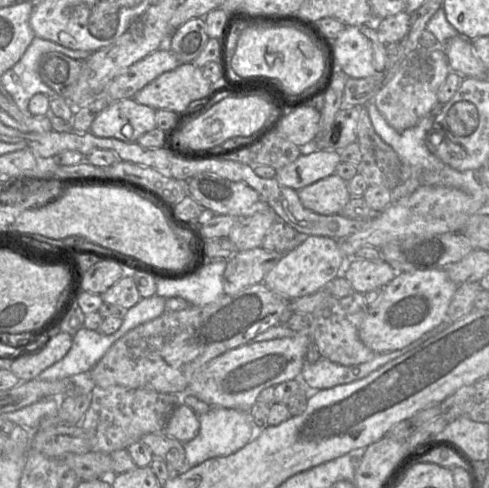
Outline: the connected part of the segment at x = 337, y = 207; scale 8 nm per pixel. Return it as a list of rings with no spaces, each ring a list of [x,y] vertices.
[[[330,175],[298,190],[303,205],[321,215],[341,214],[351,199],[348,182]]]

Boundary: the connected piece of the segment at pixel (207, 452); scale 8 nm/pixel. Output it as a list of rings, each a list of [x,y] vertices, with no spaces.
[[[212,407],[207,413],[199,415],[199,423],[198,435],[191,441],[182,443],[186,454],[186,465],[190,468],[211,458],[229,456],[243,448],[254,438],[248,411]]]

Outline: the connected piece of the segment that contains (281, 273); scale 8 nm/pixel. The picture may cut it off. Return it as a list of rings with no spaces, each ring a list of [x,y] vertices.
[[[307,236],[300,245],[289,251],[279,260],[279,262],[266,274],[263,283],[280,296],[293,300],[327,288],[337,276],[345,278],[346,271],[346,258],[342,255],[339,249],[338,240],[325,236]]]

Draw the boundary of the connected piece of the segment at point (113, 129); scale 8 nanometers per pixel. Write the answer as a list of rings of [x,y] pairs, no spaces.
[[[134,98],[112,102],[102,110],[92,122],[90,132],[96,137],[115,138],[124,142],[137,142],[145,133],[155,129],[156,110],[138,103]]]

